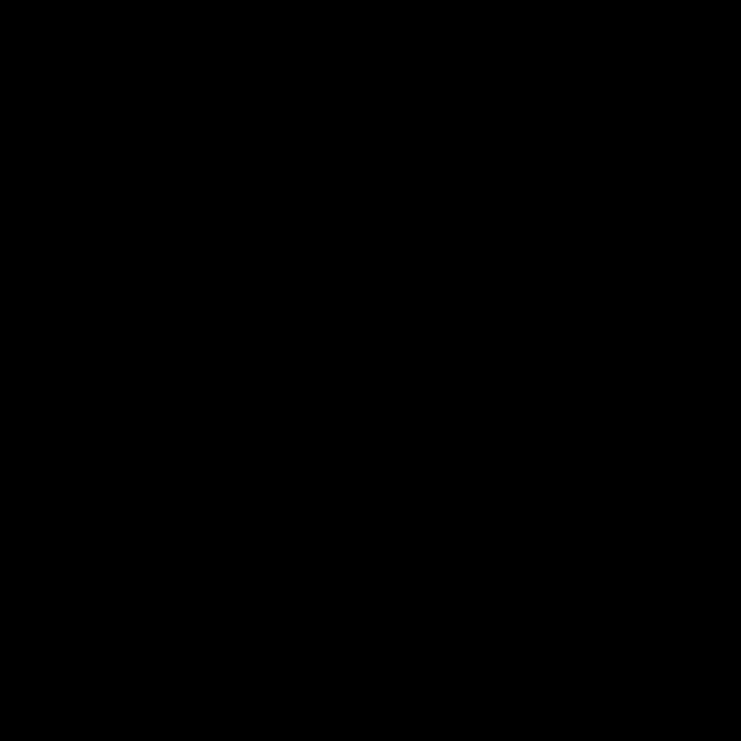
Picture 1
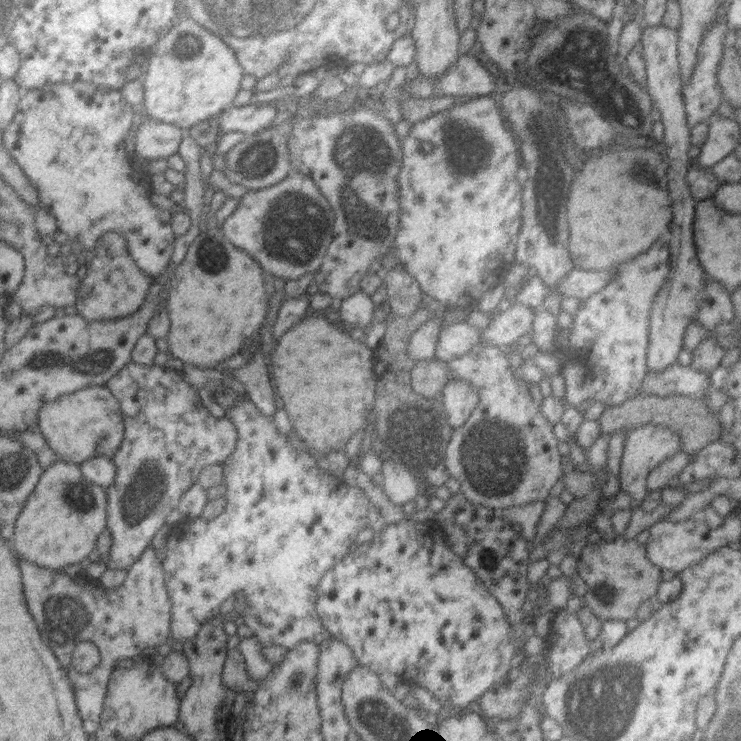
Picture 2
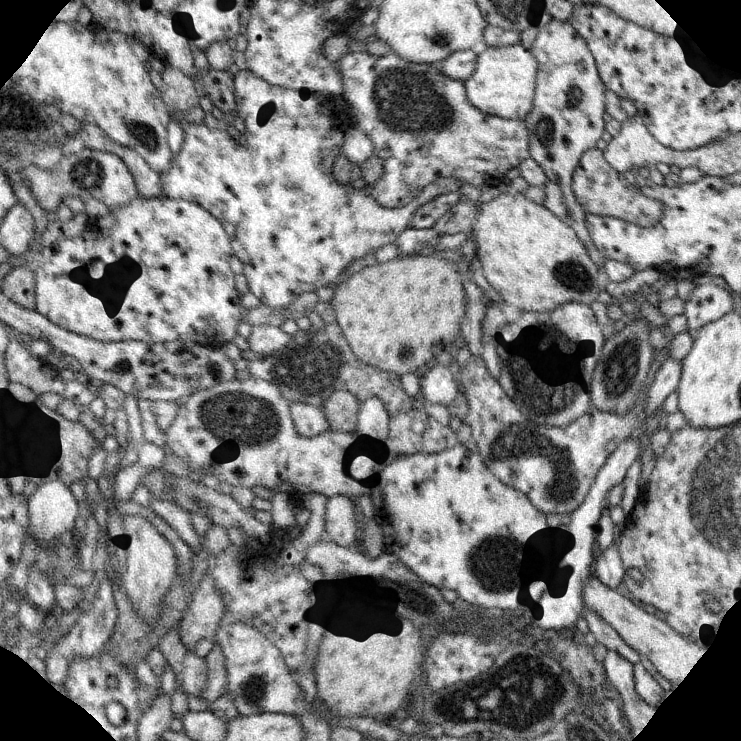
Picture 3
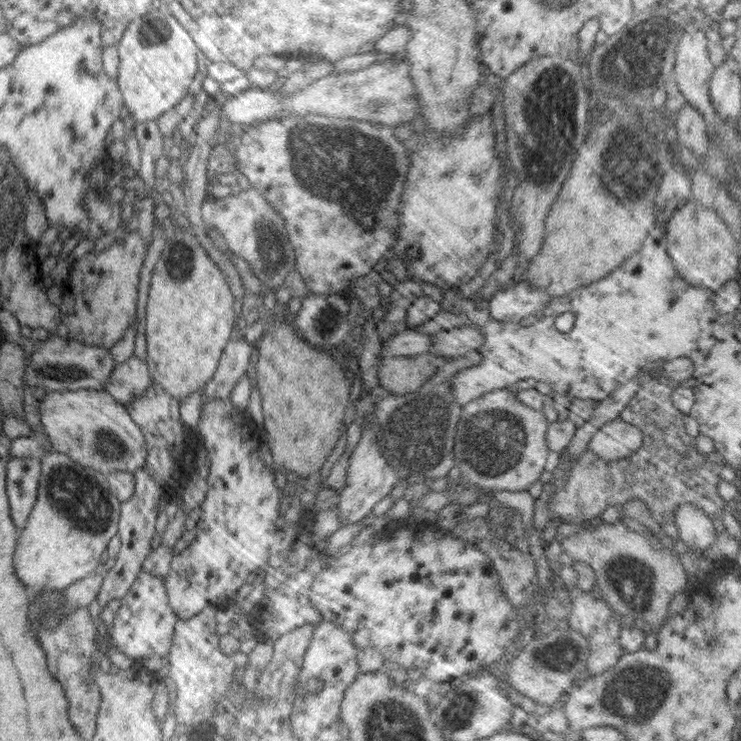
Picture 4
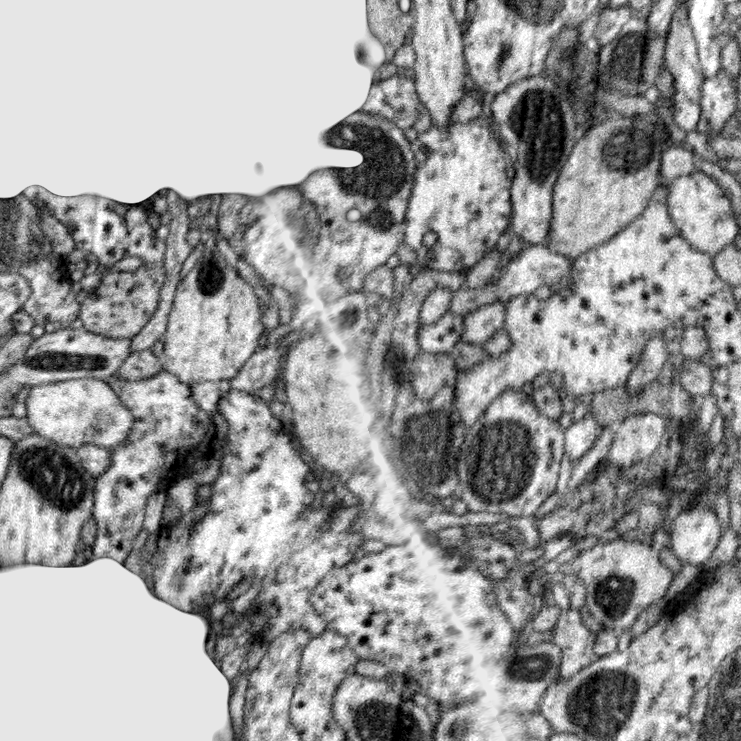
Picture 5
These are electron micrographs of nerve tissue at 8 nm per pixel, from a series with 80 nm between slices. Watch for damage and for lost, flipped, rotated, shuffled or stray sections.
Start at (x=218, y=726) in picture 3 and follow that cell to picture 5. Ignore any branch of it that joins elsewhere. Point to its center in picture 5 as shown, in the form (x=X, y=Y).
(x=732, y=266)

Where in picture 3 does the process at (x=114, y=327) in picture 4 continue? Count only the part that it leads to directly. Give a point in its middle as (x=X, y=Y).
(x=601, y=189)

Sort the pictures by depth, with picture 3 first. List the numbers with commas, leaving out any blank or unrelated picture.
3, 2, 5, 4

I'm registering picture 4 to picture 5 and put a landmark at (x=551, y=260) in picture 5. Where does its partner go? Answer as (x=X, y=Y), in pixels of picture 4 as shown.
(x=545, y=296)

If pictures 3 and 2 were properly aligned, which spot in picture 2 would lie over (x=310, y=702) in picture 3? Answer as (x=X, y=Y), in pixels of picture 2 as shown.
(x=682, y=235)

